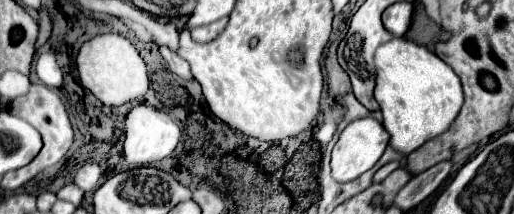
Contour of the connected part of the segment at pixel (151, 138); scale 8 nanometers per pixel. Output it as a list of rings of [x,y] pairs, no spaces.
[[[136,105],[126,115],[124,159],[128,163],[136,163],[136,165],[148,165],[154,161],[162,161],[164,157],[168,157],[176,149],[180,139],[182,139],[182,129],[168,113],[158,111],[154,107],[146,107],[146,105]]]

